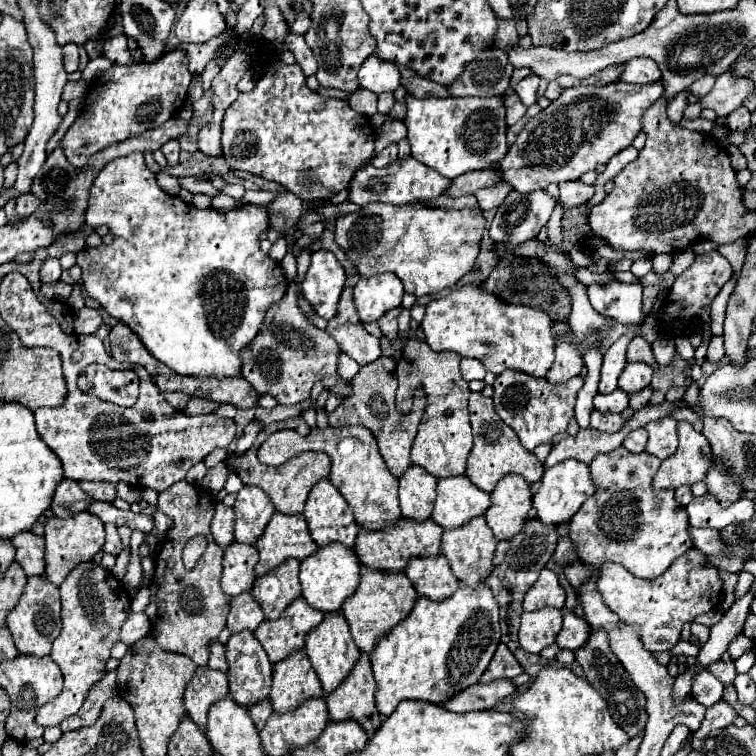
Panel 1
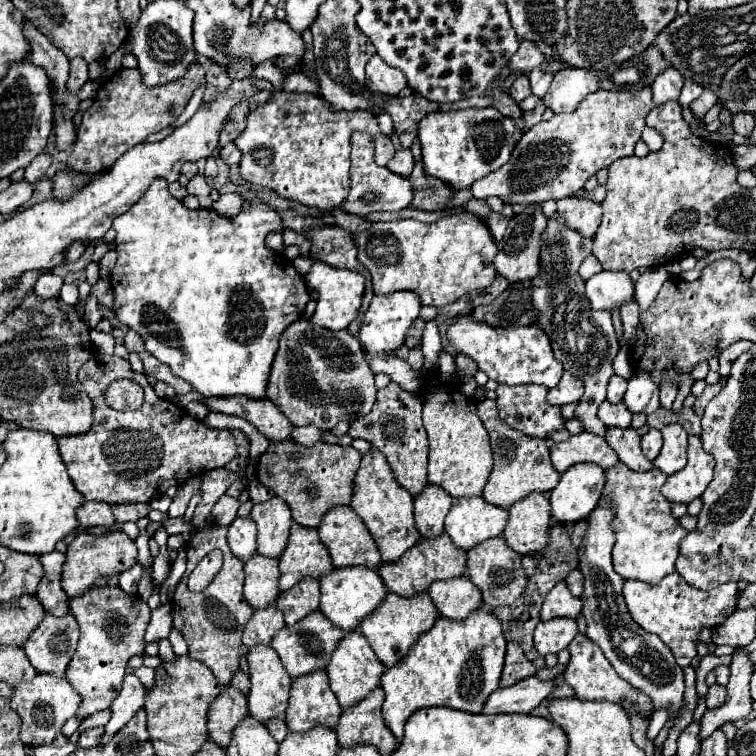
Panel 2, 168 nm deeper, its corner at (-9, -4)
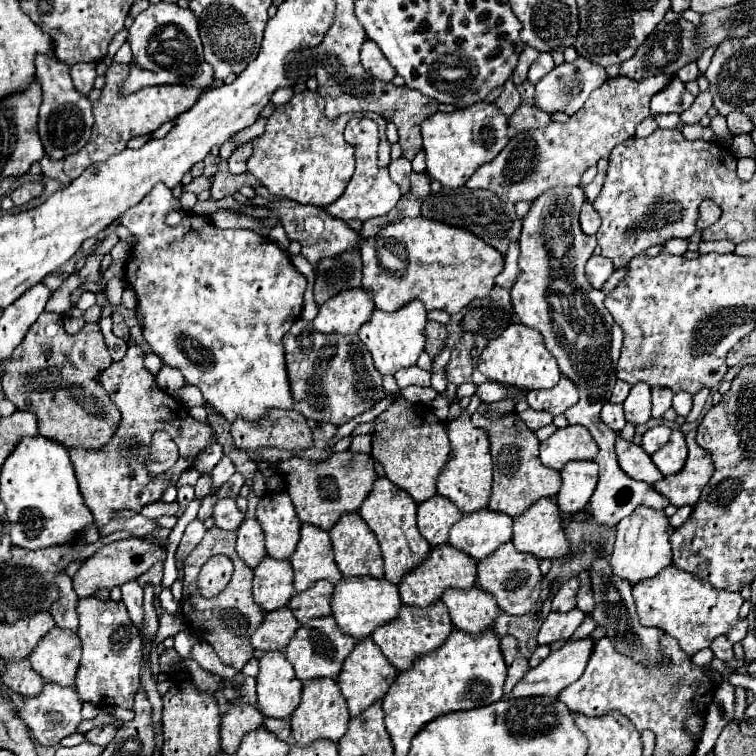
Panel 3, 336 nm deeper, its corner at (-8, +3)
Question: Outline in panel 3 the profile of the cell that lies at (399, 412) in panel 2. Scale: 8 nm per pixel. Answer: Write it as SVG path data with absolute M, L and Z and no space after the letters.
M399 397L387 411L377 417L377 427L373 433L373 451L371 455L385 469L387 479L399 489L407 491L415 503L431 499L439 471L451 459L451 441L447 437L445 425L433 415L430 409L413 405Z

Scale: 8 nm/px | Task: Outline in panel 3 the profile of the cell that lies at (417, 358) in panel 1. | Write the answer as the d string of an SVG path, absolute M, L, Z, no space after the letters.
M463 411L461 417L447 421L447 435L451 439L453 457L449 459L443 473L439 475L437 493L447 497L457 509L461 509L461 513L481 511L489 505L491 485L493 485L493 463L491 463L491 455L489 455L487 433L473 427L469 413Z

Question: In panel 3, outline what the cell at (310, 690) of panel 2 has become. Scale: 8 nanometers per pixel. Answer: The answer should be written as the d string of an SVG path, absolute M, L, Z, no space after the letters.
M313 679L303 683L303 697L297 707L297 711L291 715L291 731L293 739L299 747L307 747L313 741L329 739L333 743L339 743L339 739L347 733L347 723L351 715L347 711L347 703L341 695L341 689L337 681L333 679Z

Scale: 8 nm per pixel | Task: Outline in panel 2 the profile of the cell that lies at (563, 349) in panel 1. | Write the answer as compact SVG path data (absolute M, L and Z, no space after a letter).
M564 372L558 386L548 392L548 402L556 406L564 406L570 402L578 402L582 394L584 394L584 384L578 378L574 378L574 374Z

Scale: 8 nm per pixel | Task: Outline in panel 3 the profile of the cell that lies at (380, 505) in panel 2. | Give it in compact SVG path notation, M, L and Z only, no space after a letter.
M379 477L375 481L373 491L365 501L367 503L361 505L359 515L371 527L371 531L375 533L375 537L381 545L383 561L385 561L385 579L399 585L401 579L407 573L411 573L431 553L431 545L421 537L419 529L417 529L417 521L415 521L417 503L411 499L411 495L407 495L403 489L395 487L389 479L383 479L383 477Z

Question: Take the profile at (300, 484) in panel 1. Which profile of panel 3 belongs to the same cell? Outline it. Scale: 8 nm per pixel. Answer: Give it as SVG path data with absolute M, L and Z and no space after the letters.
M353 451L335 453L327 461L321 461L317 465L309 463L307 459L293 457L289 461L277 463L277 471L287 483L287 493L293 499L301 523L315 525L323 531L329 531L341 519L341 515L357 513L377 479L371 455Z

